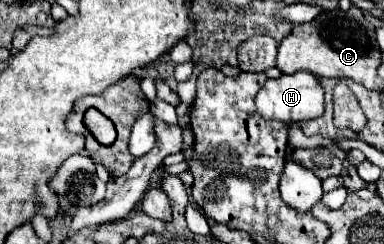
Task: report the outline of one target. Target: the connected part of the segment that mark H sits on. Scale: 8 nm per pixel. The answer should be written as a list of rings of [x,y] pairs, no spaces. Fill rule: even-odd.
[[[298,71],[294,75],[280,75],[278,79],[268,79],[256,95],[256,111],[262,119],[274,119],[282,123],[300,123],[316,119],[324,113],[324,89],[310,71]]]

